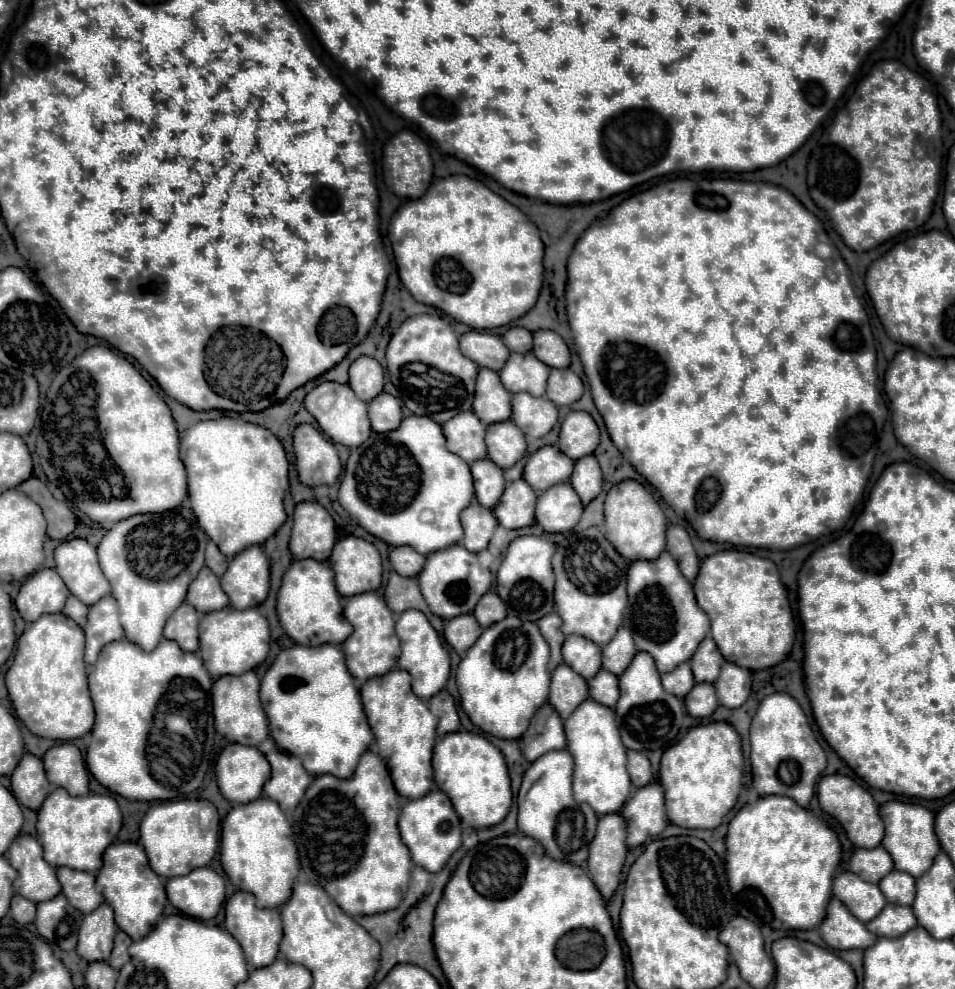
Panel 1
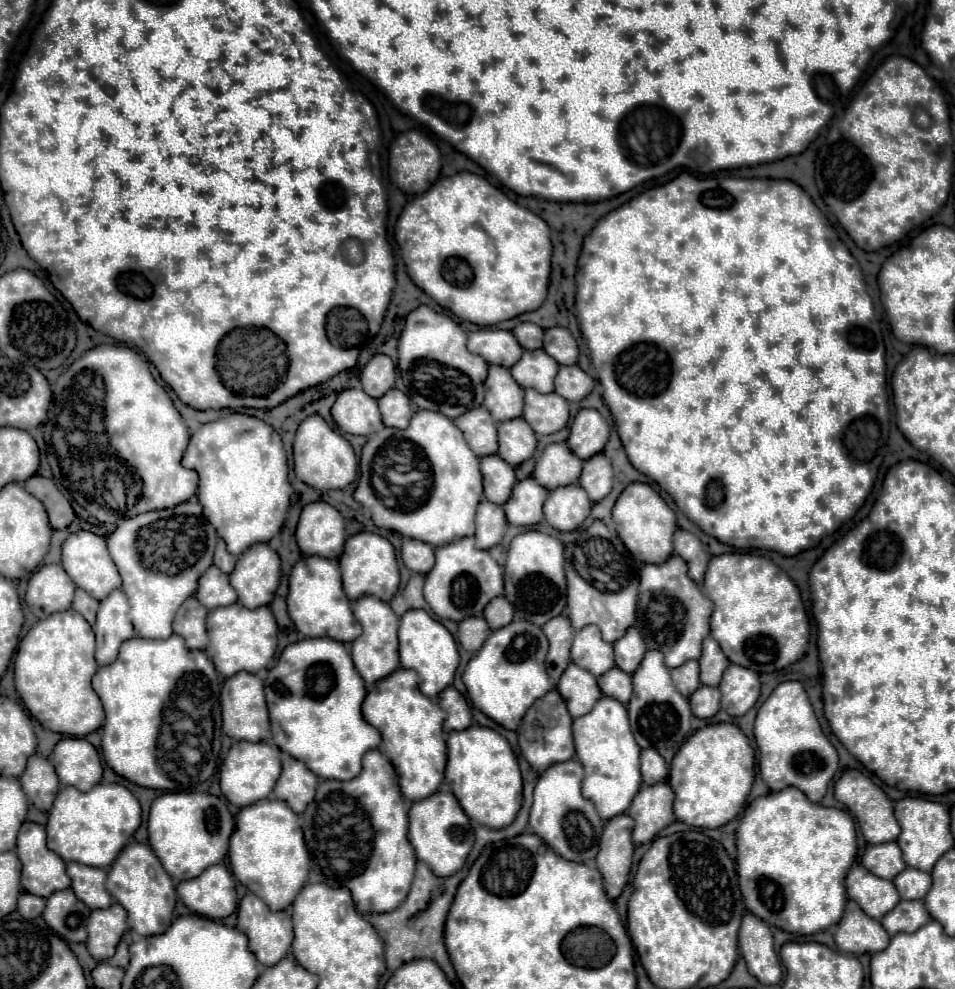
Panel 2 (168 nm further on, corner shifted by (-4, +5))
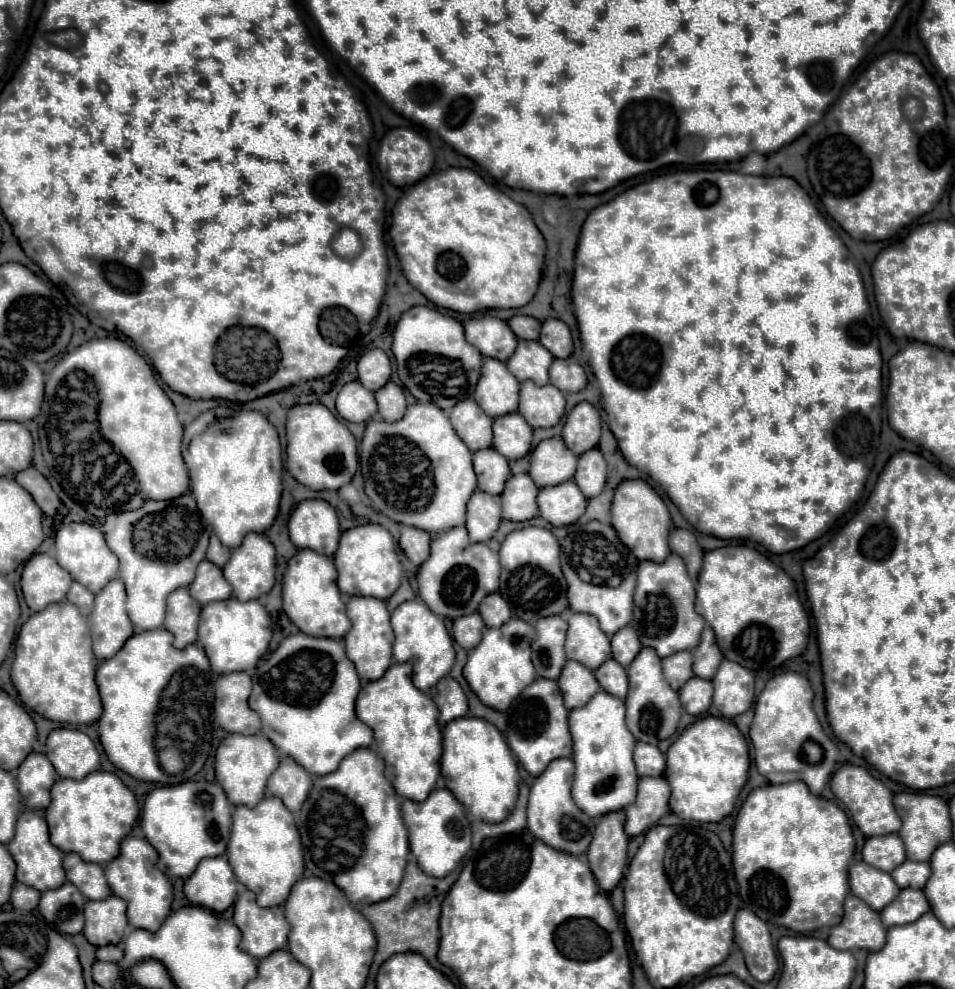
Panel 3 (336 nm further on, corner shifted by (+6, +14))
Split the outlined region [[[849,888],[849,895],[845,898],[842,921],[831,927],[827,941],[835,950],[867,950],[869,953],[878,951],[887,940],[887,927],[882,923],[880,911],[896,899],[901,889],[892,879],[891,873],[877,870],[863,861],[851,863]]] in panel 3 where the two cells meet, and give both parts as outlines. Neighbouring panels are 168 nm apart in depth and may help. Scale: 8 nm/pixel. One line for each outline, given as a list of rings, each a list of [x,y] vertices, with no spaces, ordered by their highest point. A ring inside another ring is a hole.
[[[853,862],[849,869],[849,893],[857,898],[861,898],[863,902],[866,902],[872,910],[876,910],[880,913],[883,907],[889,906],[891,902],[898,896],[900,887],[892,879],[891,873],[884,872],[883,870],[877,870],[874,866],[866,864],[866,862]]]
[[[849,893],[845,898],[842,921],[831,927],[827,939],[830,946],[835,950],[867,950],[871,953],[882,949],[886,940],[887,927],[883,925],[880,913]]]

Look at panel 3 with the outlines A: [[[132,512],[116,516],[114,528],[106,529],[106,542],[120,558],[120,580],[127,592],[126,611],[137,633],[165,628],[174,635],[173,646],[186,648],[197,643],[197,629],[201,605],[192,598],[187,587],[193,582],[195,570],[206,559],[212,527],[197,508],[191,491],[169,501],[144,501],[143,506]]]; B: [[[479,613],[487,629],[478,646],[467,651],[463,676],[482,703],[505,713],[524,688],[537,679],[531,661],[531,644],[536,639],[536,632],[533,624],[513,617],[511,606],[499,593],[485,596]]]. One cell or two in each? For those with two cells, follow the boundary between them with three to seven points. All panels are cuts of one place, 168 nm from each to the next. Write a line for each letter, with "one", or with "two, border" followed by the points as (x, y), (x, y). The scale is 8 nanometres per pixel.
A: two, border (186, 587), (176, 588), (166, 598), (163, 627)
B: two, border (512, 617), (501, 625), (487, 628)

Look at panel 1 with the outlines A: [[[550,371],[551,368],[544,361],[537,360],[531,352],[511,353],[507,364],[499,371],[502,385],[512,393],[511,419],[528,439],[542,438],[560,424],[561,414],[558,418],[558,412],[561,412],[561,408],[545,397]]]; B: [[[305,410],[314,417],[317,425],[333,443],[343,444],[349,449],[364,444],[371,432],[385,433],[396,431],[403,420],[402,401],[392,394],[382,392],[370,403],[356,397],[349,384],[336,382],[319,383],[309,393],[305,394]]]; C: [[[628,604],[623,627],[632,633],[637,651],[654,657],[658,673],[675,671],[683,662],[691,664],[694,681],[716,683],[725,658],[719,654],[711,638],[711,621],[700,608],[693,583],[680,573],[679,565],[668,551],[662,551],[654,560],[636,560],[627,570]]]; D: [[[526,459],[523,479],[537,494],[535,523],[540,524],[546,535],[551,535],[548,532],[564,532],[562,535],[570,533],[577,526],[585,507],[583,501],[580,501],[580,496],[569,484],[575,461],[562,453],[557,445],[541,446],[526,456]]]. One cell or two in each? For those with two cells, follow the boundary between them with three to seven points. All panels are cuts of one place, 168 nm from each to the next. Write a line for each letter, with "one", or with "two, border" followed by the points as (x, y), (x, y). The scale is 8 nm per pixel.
A: two, border (512, 395), (517, 391), (527, 391), (533, 395), (544, 396)
B: two, border (368, 403), (367, 415), (370, 428), (373, 431)
C: two, border (709, 636), (707, 635), (699, 643), (689, 661)
D: two, border (568, 482), (556, 483), (537, 495)

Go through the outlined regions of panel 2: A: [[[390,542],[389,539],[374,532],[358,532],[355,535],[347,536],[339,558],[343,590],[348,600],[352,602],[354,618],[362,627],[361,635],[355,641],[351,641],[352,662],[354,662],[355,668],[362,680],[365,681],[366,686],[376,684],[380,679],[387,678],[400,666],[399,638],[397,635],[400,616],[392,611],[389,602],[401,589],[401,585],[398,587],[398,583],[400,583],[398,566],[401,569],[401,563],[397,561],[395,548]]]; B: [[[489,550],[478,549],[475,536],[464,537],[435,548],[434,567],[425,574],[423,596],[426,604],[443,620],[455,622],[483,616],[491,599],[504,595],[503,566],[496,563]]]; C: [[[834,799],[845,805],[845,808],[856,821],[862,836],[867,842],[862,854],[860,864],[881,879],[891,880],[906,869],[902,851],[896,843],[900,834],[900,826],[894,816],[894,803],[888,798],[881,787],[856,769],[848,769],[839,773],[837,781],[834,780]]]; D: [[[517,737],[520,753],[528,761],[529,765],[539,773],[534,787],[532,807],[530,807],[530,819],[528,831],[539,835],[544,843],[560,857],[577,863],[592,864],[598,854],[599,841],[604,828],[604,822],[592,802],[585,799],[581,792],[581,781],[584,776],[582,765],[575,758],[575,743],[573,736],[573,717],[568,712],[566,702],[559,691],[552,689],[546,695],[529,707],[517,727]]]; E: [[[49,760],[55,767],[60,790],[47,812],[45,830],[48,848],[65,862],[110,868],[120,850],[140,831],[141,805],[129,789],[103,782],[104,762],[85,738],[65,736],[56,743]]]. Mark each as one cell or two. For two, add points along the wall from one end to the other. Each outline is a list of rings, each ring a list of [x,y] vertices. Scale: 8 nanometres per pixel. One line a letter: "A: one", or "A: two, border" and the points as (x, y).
A: two, border (388, 602), (376, 596), (364, 594), (352, 603)
B: one
C: two, border (894, 840), (880, 842), (867, 844)
D: two, border (574, 758), (553, 762), (539, 774)
E: two, border (102, 782), (95, 784), (86, 791), (71, 785), (60, 787)

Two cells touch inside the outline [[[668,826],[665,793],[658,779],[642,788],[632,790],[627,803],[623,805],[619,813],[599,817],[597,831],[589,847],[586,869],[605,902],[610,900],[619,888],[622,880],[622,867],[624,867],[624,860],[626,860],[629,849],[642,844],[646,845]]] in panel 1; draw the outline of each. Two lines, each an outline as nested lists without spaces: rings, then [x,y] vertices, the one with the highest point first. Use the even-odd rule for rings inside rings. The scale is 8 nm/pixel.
[[[658,779],[632,790],[619,812],[627,824],[627,847],[646,845],[655,839],[669,821],[665,809],[665,793]]]
[[[620,813],[600,816],[586,869],[605,902],[619,888],[628,851],[626,819]]]

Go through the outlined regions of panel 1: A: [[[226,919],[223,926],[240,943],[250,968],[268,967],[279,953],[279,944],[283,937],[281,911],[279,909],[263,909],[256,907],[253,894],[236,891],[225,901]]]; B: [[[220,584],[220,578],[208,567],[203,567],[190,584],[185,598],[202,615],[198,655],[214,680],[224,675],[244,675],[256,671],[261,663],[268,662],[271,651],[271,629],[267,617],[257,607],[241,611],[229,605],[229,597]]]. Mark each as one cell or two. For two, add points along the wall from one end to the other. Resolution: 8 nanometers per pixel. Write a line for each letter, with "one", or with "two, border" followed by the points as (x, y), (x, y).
A: one
B: two, border (229, 605), (213, 611), (207, 611), (202, 616)

